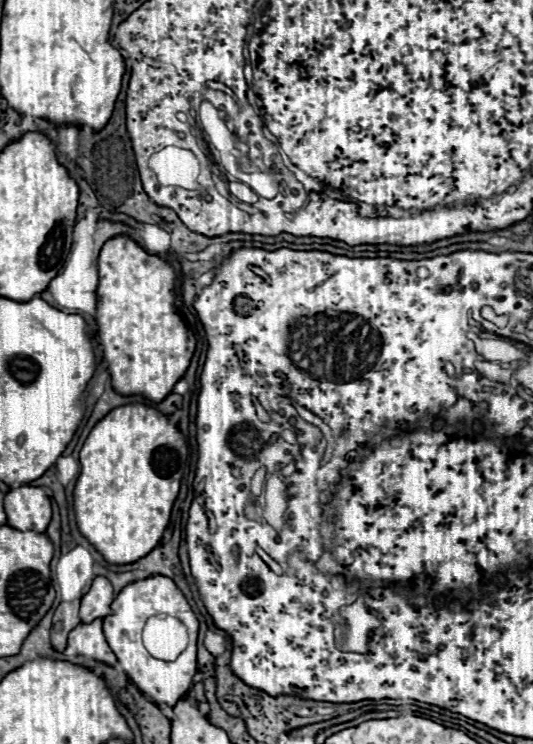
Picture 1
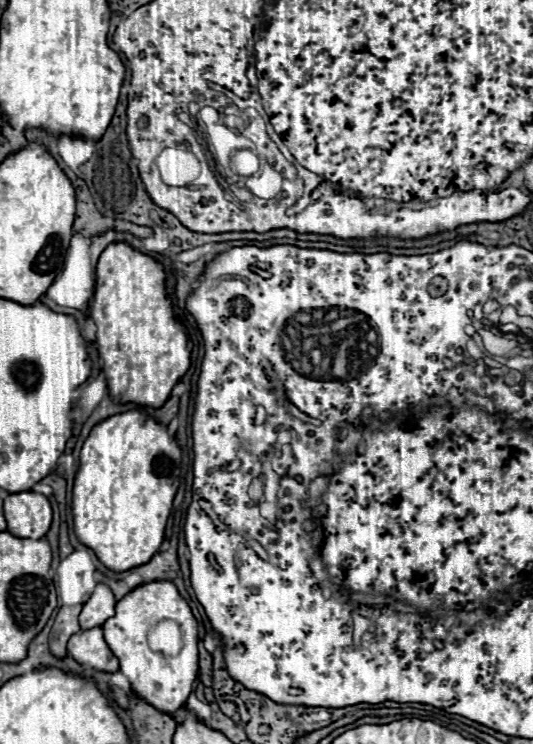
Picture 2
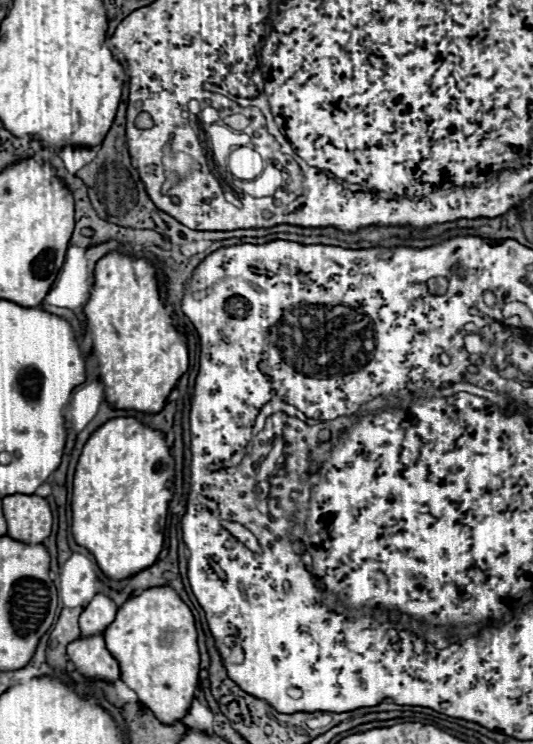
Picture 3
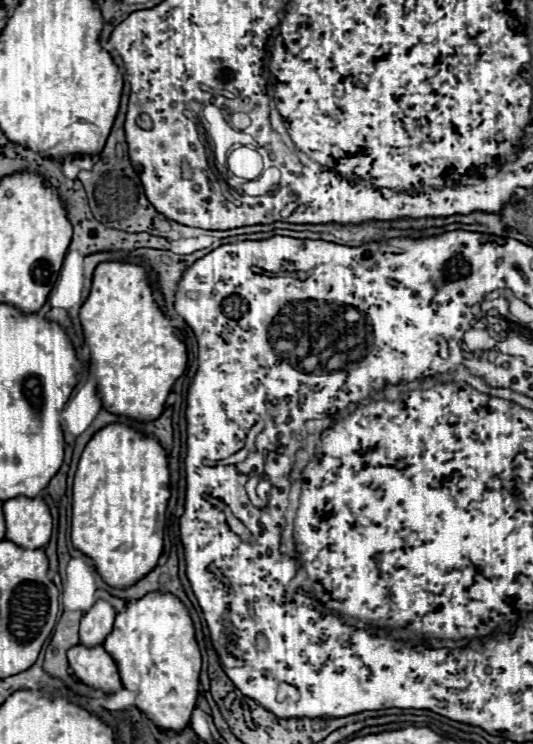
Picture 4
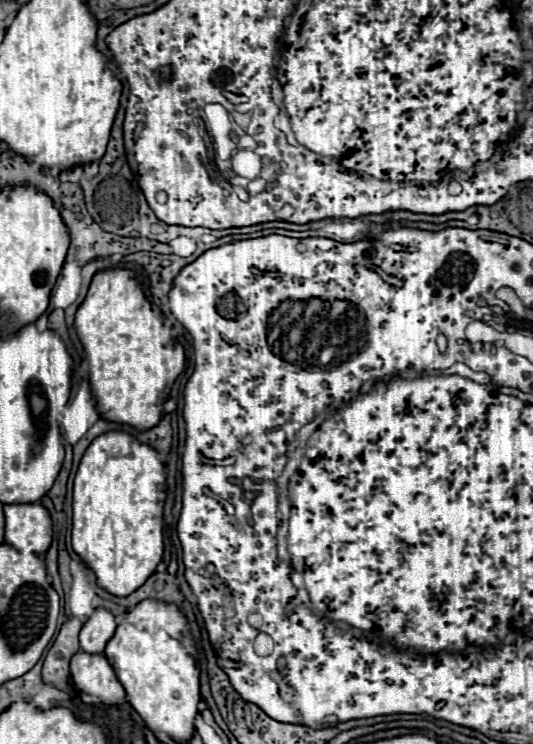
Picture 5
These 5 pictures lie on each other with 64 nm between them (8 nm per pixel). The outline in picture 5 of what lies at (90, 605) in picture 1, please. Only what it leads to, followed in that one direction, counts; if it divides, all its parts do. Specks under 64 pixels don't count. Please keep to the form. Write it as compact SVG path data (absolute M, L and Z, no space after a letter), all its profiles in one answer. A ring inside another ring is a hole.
M96 610L80 630L80 650L86 654L102 654L106 642L114 636L116 620L108 610Z

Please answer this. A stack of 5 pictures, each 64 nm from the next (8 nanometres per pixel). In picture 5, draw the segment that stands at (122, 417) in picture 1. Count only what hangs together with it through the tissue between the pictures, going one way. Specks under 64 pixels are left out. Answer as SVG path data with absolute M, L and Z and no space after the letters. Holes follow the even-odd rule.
M126 432L98 436L82 456L74 478L72 548L94 572L96 584L112 596L126 596L138 590L162 562L162 508L166 498L166 472L154 448L140 444Z

